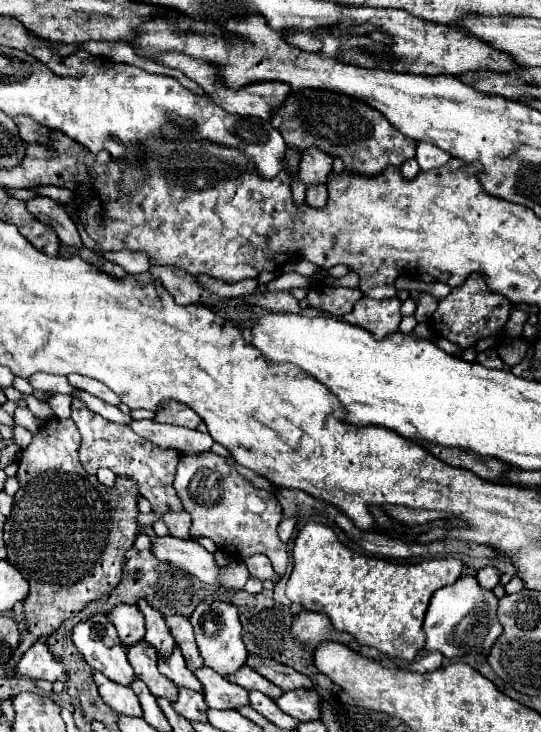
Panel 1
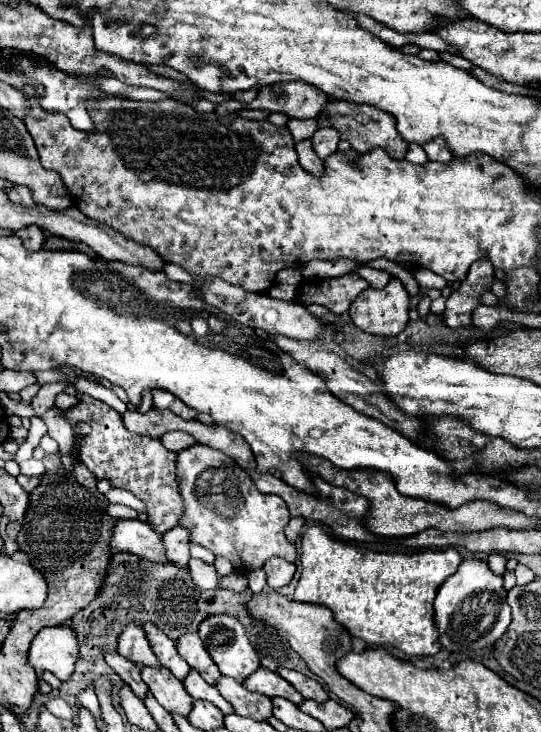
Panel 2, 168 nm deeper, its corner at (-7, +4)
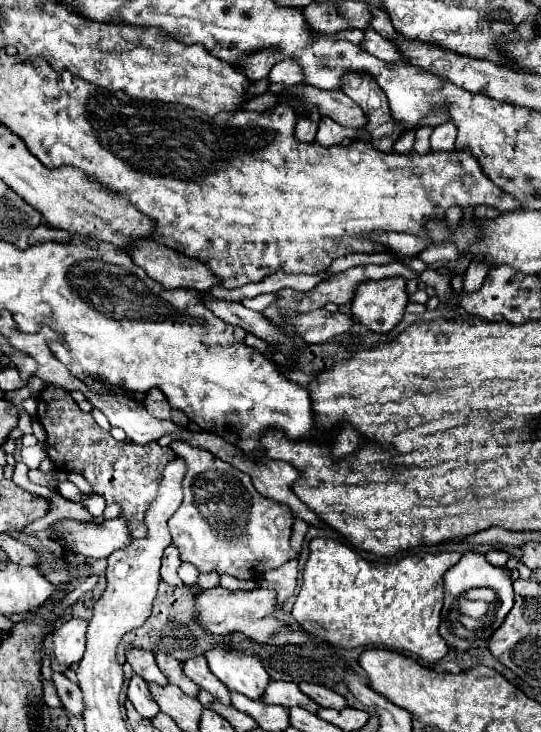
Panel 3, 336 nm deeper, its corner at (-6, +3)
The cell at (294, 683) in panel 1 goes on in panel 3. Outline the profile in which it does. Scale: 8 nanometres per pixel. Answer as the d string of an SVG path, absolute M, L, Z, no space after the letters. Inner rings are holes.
M298 685L310 699L314 699L320 707L330 707L330 709L346 709L348 703L342 695L338 695L336 691L322 687L322 685Z

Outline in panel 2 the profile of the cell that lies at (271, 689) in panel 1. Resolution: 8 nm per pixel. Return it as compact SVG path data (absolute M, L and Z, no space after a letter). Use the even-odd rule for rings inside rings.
M259 668L251 676L247 676L243 686L251 692L261 692L265 696L283 696L285 700L291 700L295 704L303 702L303 696L287 680L265 668Z

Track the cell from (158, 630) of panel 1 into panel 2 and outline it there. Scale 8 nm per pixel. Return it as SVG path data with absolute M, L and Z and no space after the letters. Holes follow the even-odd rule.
M145 622L143 624L143 630L161 662L161 666L169 668L179 680L183 680L183 676L187 676L189 672L189 666L185 664L185 660L179 656L177 648L175 648L175 642L167 638L167 634L163 634L163 630L159 630L155 624L149 624Z

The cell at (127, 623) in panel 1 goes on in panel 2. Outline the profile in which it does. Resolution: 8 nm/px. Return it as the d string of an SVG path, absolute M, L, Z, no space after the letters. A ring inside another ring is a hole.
M129 622L123 628L123 632L119 634L117 642L119 642L117 650L125 658L133 660L135 664L141 664L141 666L159 666L159 660L157 660L153 648L151 648L151 644L149 644L149 640L147 640L147 636L145 636L145 632L143 632L143 628L139 624Z

